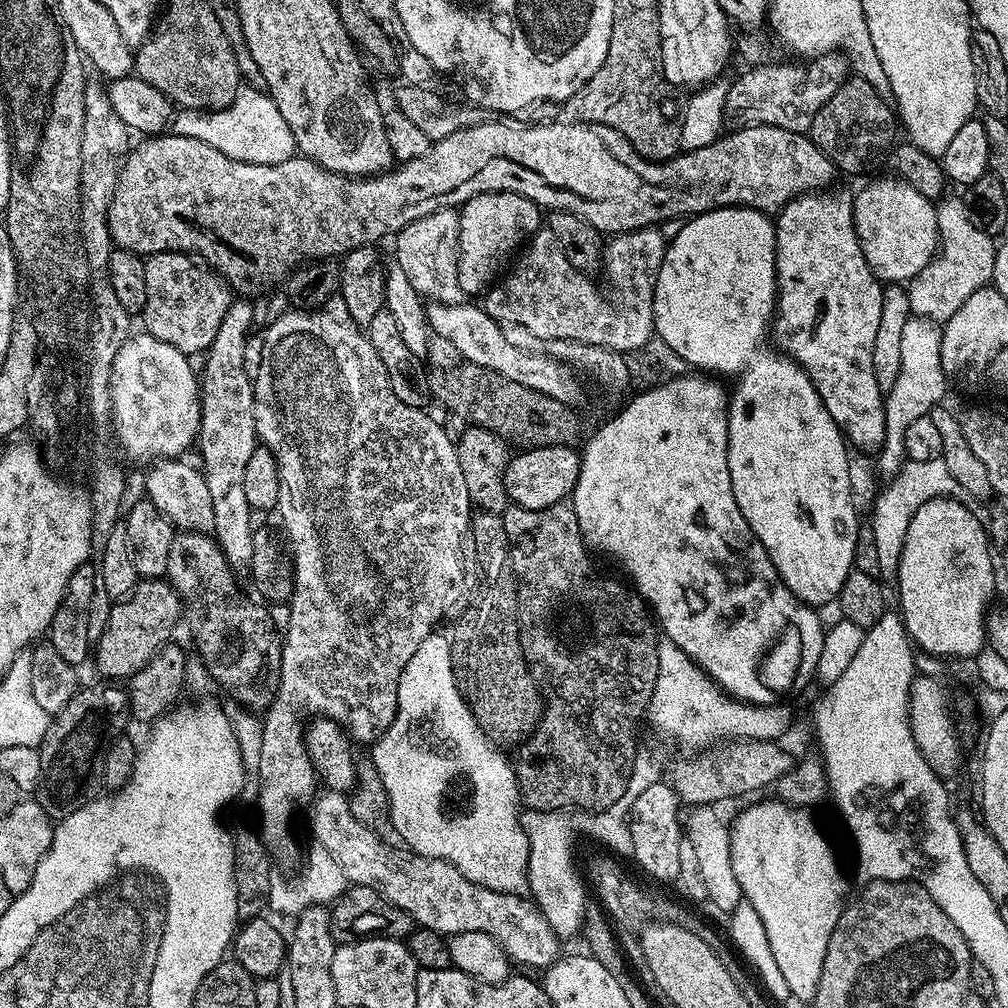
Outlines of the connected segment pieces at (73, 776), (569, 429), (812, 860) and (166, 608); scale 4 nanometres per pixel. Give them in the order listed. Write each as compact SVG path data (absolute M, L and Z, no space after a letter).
M100 682L104 684L92 684L81 687L62 706L60 712L55 713L49 719L46 738L41 742L39 750L42 758L42 774L38 789L38 802L48 811L53 818L63 818L74 814L74 810L82 810L92 800L96 800L105 791L104 767L106 766L106 754L113 742L125 735L127 724L130 724L130 709L128 706L128 693L123 687L112 682Z
M433 335L429 339L426 367L433 397L441 400L454 415L468 420L464 422L469 425L490 430L513 445L530 448L571 448L581 443L580 420L576 417L575 407L558 402L538 390L530 390L530 386L510 382L510 378L502 378L502 374L486 366L478 366L478 362L470 362L470 358L463 356L454 342L446 338Z
M779 798L771 799L742 809L736 821L731 821L730 861L743 899L758 910L758 918L762 918L762 926L766 926L770 950L778 961L778 971L786 978L786 986L790 986L792 1000L810 1002L818 990L818 978L822 978L822 962L826 959L826 946L830 946L830 934L834 934L834 926L846 907L844 895L848 884L831 842L812 821L808 813L811 811L804 806L785 804Z
M144 578L126 599L113 603L105 632L94 644L94 660L101 677L124 682L132 677L164 644L173 639L172 631L182 616L182 601L164 578Z

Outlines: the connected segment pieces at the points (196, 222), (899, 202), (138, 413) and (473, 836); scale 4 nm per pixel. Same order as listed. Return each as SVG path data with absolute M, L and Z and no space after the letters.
M563 122L564 124L485 124L474 125L473 128L460 129L448 138L433 143L432 148L422 158L403 161L399 166L391 170L381 172L379 176L343 176L337 172L331 172L315 164L307 156L299 154L292 156L286 162L277 164L251 164L250 162L238 162L222 150L202 142L198 138L189 136L177 136L175 134L156 134L145 144L140 144L129 151L121 169L120 176L116 179L116 189L112 195L112 201L108 207L108 225L112 242L116 248L125 248L131 252L139 252L147 258L154 252L187 252L203 263L207 264L213 272L223 276L229 285L237 293L256 292L263 284L272 284L279 276L287 277L297 266L305 262L315 262L325 258L340 258L356 248L375 245L375 240L383 236L395 237L397 232L402 231L410 222L418 218L426 218L430 214L440 212L444 208L459 209L470 198L487 192L513 192L519 196L530 198L541 209L551 211L569 211L570 214L578 215L585 219L590 226L594 226L603 234L619 234L632 232L635 228L651 228L663 225L663 220L676 220L691 218L701 212L709 212L715 208L756 208L765 214L779 213L794 198L804 195L805 192L819 192L827 189L828 184L835 176L838 169L818 150L818 146L803 132L791 132L782 130L778 126L766 126L765 124L749 123L748 128L740 128L737 132L721 134L716 140L710 142L702 149L692 151L681 151L668 160L647 160L645 156L629 142L618 130L614 130L605 124L582 124L579 122Z
M896 174L880 176L853 197L852 216L859 248L877 279L900 284L916 277L939 249L935 203Z
M147 334L133 335L120 347L118 354L112 363L112 373L110 374L110 382L112 383L112 400L113 413L115 419L120 420L120 444L124 447L124 452L132 460L137 460L138 463L147 465L149 462L163 460L165 458L180 458L185 455L184 451L188 447L197 443L200 434L200 386L198 383L198 372L192 369L193 361L185 356L183 352L174 350L174 346L170 346L166 342L162 342L158 338Z
M447 635L427 636L422 642L422 646L418 646L418 650L414 650L414 658L410 658L410 662L406 662L398 682L398 710L394 722L376 737L371 748L370 762L378 770L378 774L382 778L382 786L386 786L386 794L390 798L390 814L394 822L394 830L398 830L398 834L402 834L405 845L411 851L417 852L419 856L445 860L448 864L453 864L466 878L470 878L470 882L481 884L490 890L517 894L528 892L528 835L522 827L522 801L520 787L516 781L516 770L513 761L509 757L507 760L504 757L507 755L493 744L487 734L480 729L474 714L468 709L467 700L458 690L452 669L452 646Z

